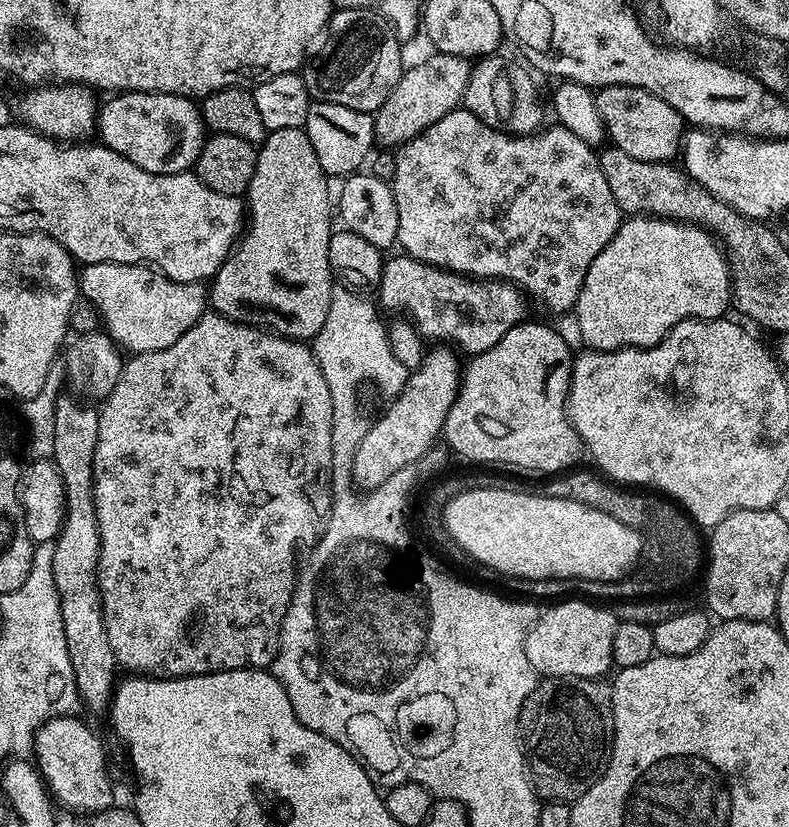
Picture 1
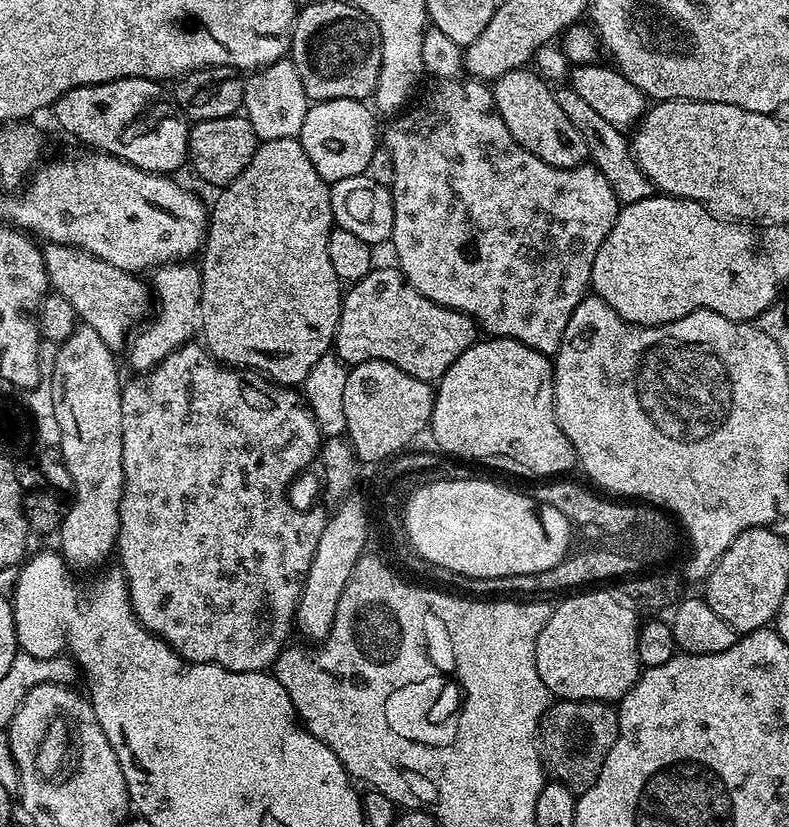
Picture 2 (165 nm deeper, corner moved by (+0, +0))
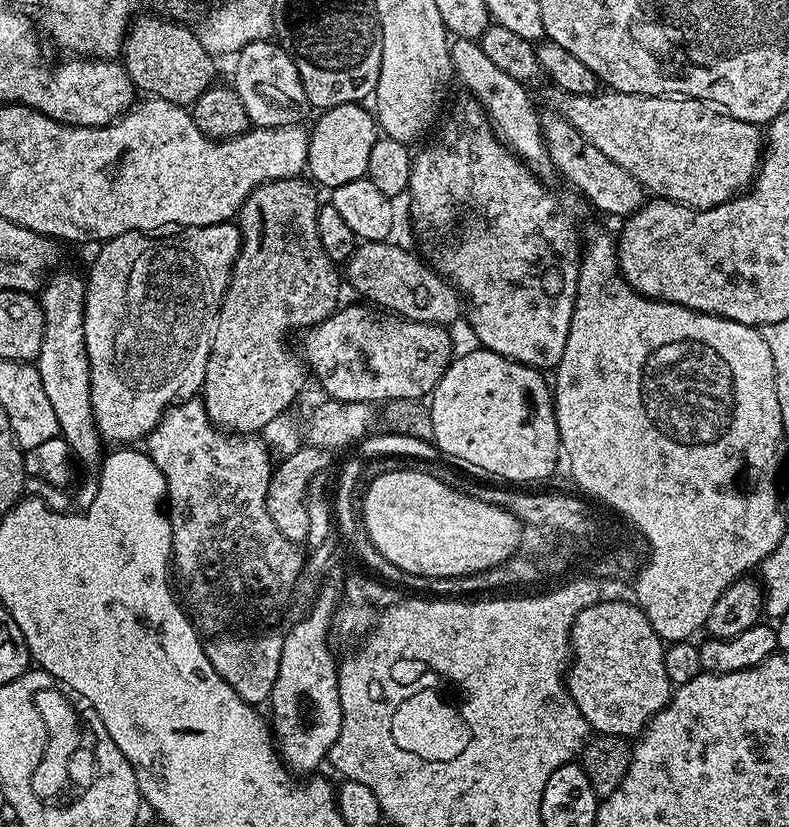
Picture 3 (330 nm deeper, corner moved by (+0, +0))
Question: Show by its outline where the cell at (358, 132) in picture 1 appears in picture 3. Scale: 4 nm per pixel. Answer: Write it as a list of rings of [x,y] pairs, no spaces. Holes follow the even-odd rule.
[[[358,103],[325,108],[317,115],[320,117],[316,125],[311,125],[306,172],[321,189],[331,190],[367,177],[370,149],[378,139],[378,125],[375,115],[364,107],[363,103]]]

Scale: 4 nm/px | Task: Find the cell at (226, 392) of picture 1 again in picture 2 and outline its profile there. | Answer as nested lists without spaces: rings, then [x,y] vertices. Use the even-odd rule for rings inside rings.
[[[189,342],[183,344],[178,350],[174,350],[168,355],[162,363],[154,365],[154,367],[143,374],[137,375],[136,380],[132,380],[123,385],[120,397],[122,398],[122,470],[124,471],[124,493],[122,494],[122,502],[120,503],[120,533],[116,539],[116,552],[120,561],[118,567],[124,574],[125,580],[128,581],[128,597],[132,603],[132,609],[136,615],[136,619],[140,621],[140,625],[148,629],[149,632],[160,636],[172,649],[174,649],[183,660],[190,660],[193,664],[217,664],[231,672],[262,672],[271,669],[279,660],[281,652],[284,651],[289,643],[288,635],[294,632],[294,621],[296,618],[296,607],[300,605],[300,595],[304,589],[306,582],[306,574],[310,570],[310,562],[314,562],[314,550],[318,550],[318,538],[322,538],[322,530],[326,519],[326,512],[315,506],[304,511],[295,509],[288,500],[289,485],[300,473],[311,469],[317,463],[322,443],[322,433],[316,415],[312,413],[312,409],[308,407],[303,395],[295,387],[292,386],[268,386],[272,388],[263,388],[260,384],[255,384],[252,380],[247,380],[243,371],[237,370],[235,367],[221,364],[207,347],[200,342]]]

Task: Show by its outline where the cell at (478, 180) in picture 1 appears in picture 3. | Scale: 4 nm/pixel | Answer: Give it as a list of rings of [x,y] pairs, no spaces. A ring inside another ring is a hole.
[[[467,98],[460,100],[452,109],[447,109],[442,123],[439,125],[440,133],[425,146],[421,152],[415,153],[412,162],[412,173],[406,193],[408,208],[412,211],[412,224],[420,235],[420,244],[424,247],[423,255],[430,264],[466,301],[466,320],[472,327],[472,332],[477,336],[479,347],[487,348],[490,352],[497,352],[506,358],[516,360],[537,370],[554,370],[560,365],[562,350],[566,350],[566,334],[570,330],[570,322],[574,314],[574,298],[578,290],[578,274],[580,273],[580,258],[582,255],[582,232],[576,229],[576,220],[572,212],[547,188],[545,181],[537,176],[499,136],[492,127],[488,113],[480,105],[479,100]],[[468,212],[473,212],[480,221],[477,224],[468,224]]]

